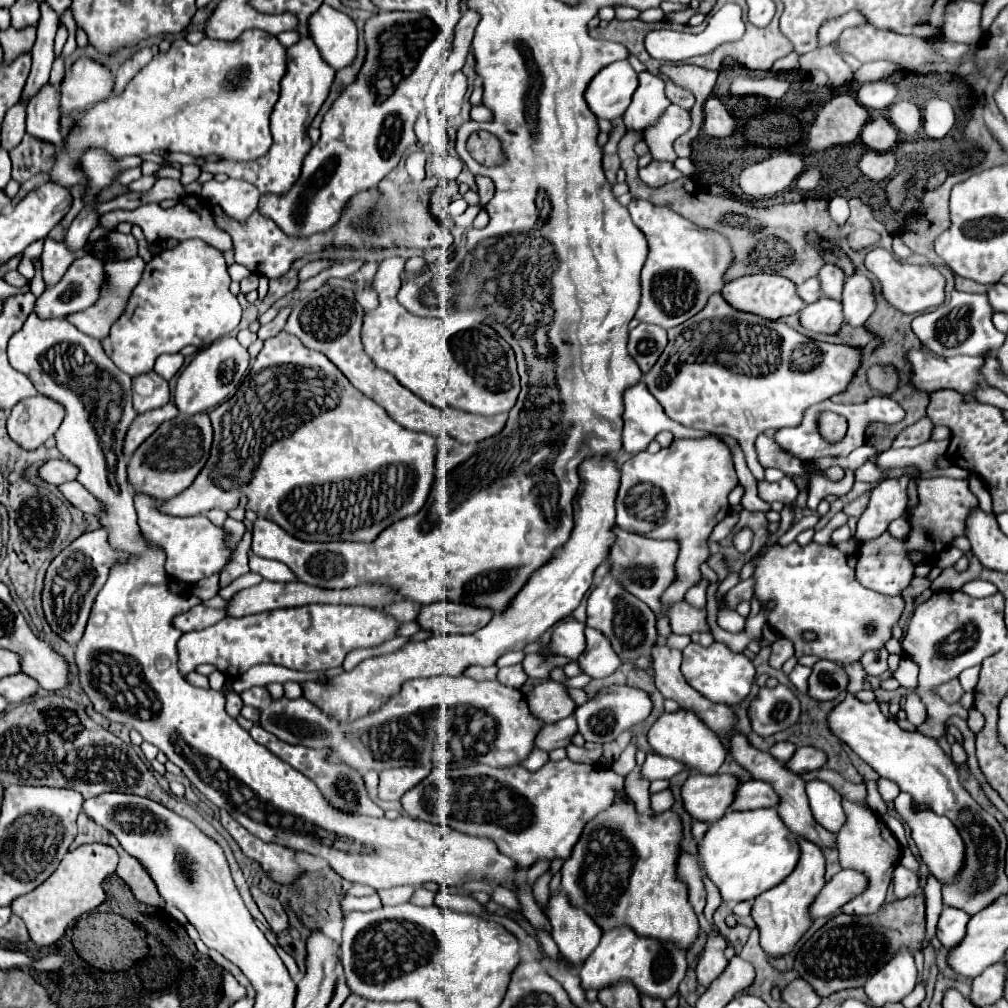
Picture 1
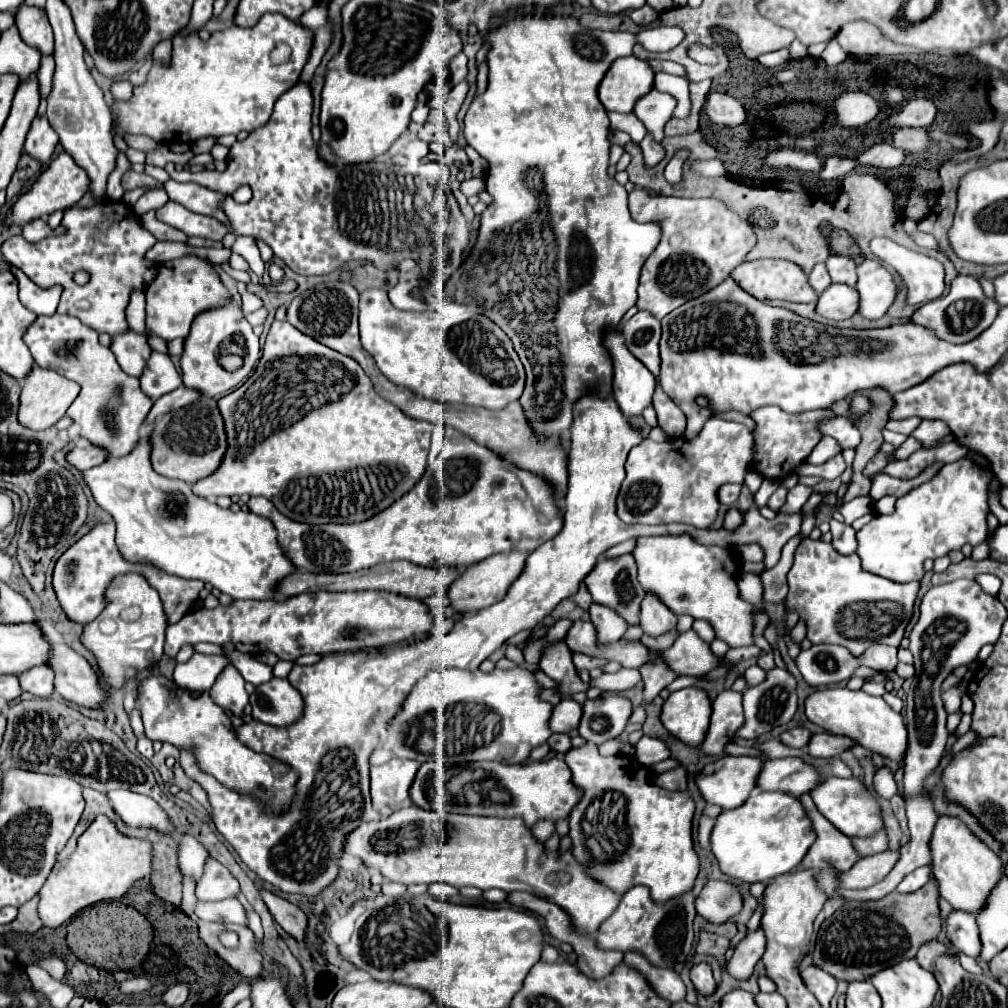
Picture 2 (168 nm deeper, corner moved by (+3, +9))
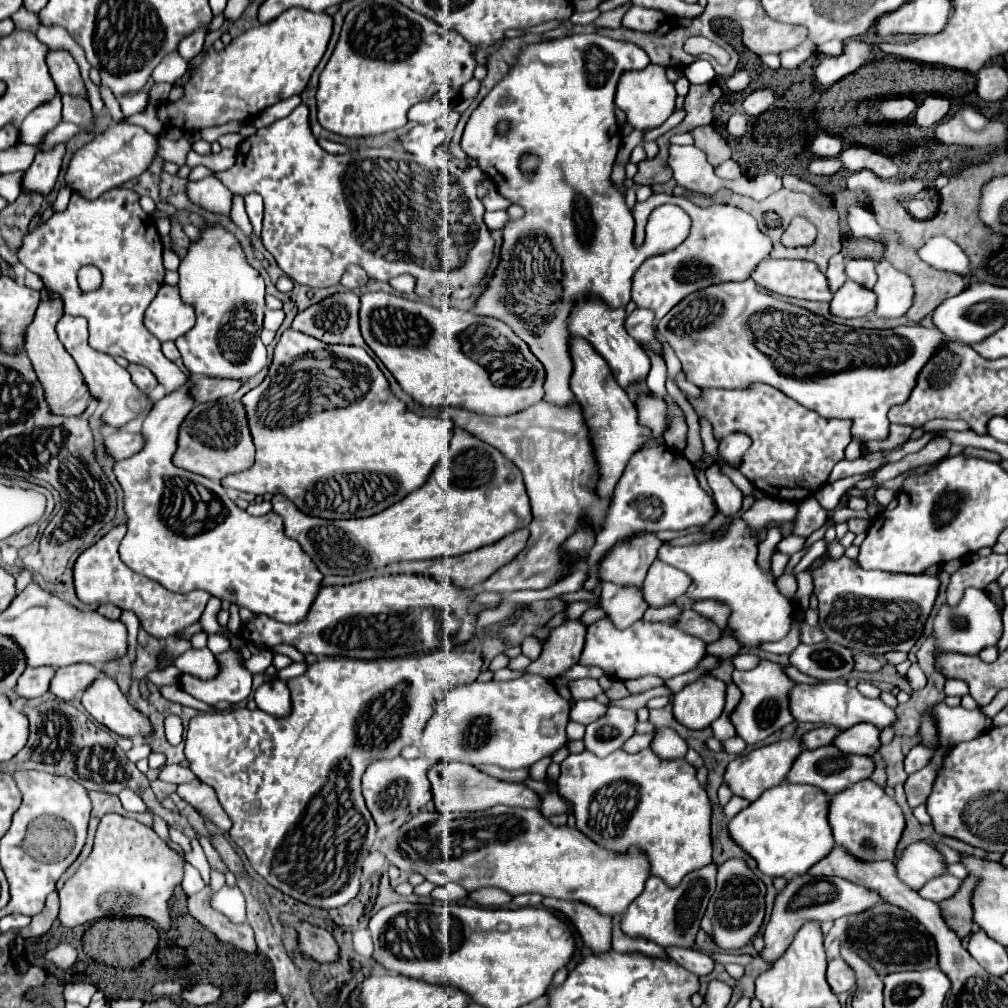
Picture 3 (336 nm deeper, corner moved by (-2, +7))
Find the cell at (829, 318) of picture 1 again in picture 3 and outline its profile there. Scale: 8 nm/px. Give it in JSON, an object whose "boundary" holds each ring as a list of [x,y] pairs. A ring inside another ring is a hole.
{"boundary":[[[847,281],[831,301],[831,313],[841,319],[865,317],[867,313],[875,311],[875,307],[877,307],[875,291],[865,289],[855,281]]]}

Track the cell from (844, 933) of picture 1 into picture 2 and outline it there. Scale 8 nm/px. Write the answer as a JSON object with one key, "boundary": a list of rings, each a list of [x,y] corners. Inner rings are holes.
{"boundary":[[[930,881],[922,889],[906,895],[892,891],[878,901],[846,901],[838,911],[834,911],[832,917],[824,919],[824,923],[820,925],[820,933],[812,943],[810,955],[816,967],[824,969],[838,981],[864,981],[880,969],[896,965],[900,959],[912,959],[916,951],[926,941],[934,941],[940,931],[942,919],[938,915],[938,885],[936,881]]]}

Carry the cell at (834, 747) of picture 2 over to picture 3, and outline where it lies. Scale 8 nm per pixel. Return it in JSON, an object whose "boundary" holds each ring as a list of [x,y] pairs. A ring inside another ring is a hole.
{"boundary":[[[857,723],[851,729],[845,729],[833,745],[847,753],[873,755],[881,747],[881,729],[873,723]]]}

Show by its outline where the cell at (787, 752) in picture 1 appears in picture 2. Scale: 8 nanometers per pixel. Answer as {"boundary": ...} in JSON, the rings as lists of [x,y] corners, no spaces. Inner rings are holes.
{"boundary":[[[796,727],[796,729],[790,729],[790,731],[784,731],[780,735],[780,741],[788,747],[796,747],[796,749],[802,749],[808,745],[810,741],[810,731],[804,729],[804,727]]]}

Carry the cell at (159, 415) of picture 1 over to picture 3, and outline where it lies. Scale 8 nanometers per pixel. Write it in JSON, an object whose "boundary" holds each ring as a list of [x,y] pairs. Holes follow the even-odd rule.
{"boundary":[[[197,375],[197,379],[193,379],[193,385],[191,385],[191,395],[195,395],[197,403],[219,401],[239,391],[243,383],[245,383],[243,379],[219,379],[219,377]]]}

